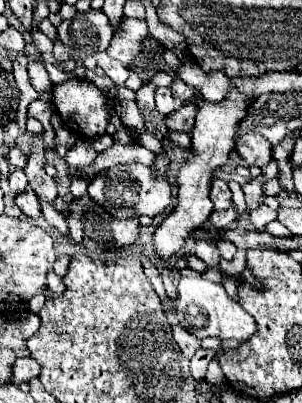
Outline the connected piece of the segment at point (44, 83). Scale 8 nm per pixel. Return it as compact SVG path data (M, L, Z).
M32 61L28 65L28 73L30 73L30 83L32 87L42 95L42 93L48 93L52 89L52 81L48 77L48 71L44 67L44 63L40 61Z

